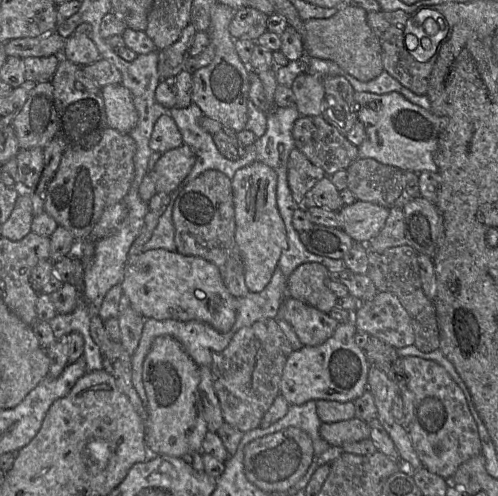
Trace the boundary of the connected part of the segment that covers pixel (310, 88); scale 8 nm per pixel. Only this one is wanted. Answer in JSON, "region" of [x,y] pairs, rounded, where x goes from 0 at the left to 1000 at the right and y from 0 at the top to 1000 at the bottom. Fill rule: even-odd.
{"region":[[[608,147],[594,155],[584,173],[594,214],[604,234],[641,234],[649,226],[653,181],[647,155]]]}

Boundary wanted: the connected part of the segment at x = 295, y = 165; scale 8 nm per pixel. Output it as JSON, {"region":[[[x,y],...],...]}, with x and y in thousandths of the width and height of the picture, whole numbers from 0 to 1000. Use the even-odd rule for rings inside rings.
{"region":[[[598,298],[582,306],[576,325],[576,365],[596,413],[608,411],[616,387],[653,355],[653,345],[627,329]]]}

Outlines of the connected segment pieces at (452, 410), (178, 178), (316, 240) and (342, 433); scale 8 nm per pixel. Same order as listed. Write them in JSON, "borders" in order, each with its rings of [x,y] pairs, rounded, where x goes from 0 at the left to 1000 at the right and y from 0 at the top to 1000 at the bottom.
{"borders":[[[[811,718],[815,778],[831,794],[827,845],[817,869],[847,935],[865,954],[904,968],[920,942],[966,913],[958,855],[930,788],[882,732],[837,718]]],[[[371,288],[329,306],[307,341],[313,385],[343,391],[384,347],[392,327],[390,302]]],[[[633,450],[622,462],[600,468],[600,478],[620,508],[667,522],[689,522],[711,492],[685,460]]],[[[711,841],[701,847],[647,853],[641,873],[665,899],[687,899],[743,881],[743,863],[731,847]]]]}

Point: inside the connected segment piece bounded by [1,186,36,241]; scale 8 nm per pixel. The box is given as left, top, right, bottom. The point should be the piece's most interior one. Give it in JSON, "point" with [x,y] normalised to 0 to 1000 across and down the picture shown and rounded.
{"point":[36,454]}

